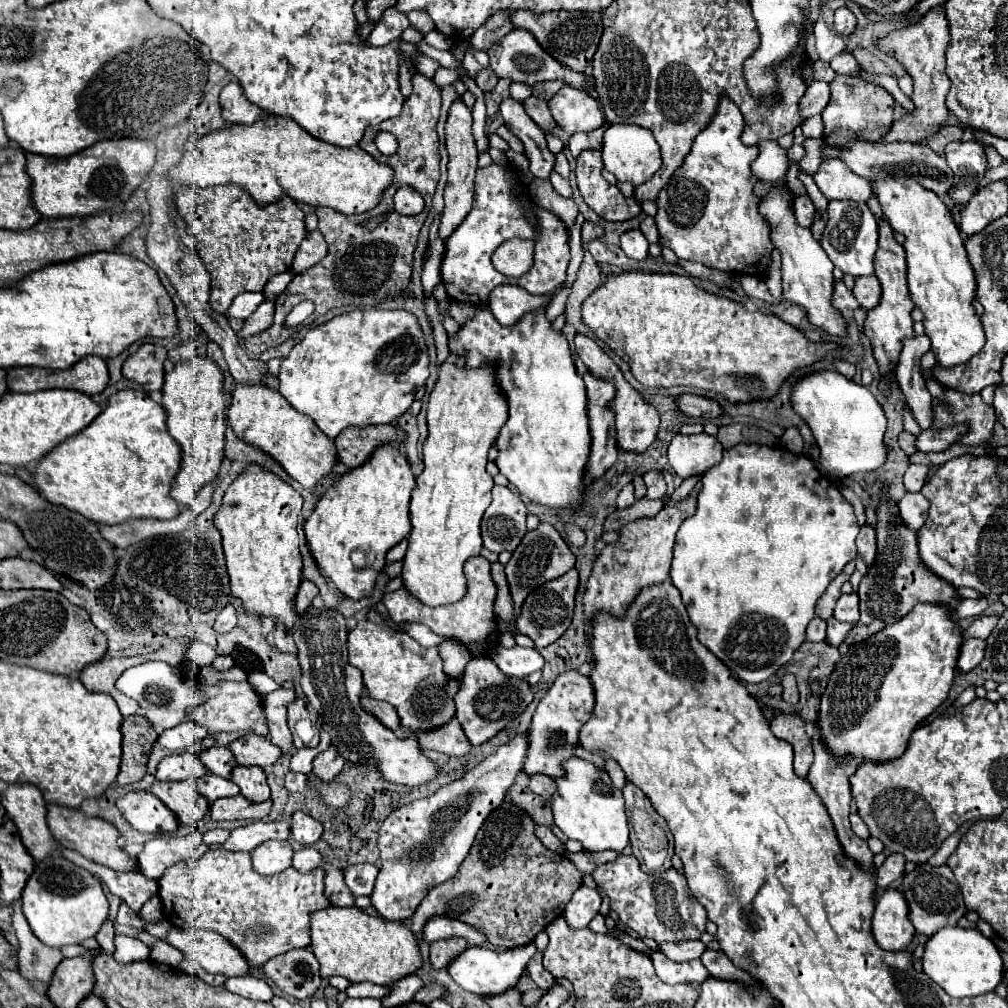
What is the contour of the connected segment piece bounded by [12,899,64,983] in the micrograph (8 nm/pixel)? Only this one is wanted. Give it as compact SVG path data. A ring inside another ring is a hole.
M20 899L14 901L14 929L16 929L16 937L20 943L18 949L18 959L20 959L20 973L28 979L38 979L48 983L52 979L52 973L56 969L56 965L64 959L60 949L52 949L48 945L44 945L30 929L24 913L22 913L22 905Z

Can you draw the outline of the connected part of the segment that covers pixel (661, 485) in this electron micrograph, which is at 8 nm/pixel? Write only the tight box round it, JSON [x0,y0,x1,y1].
[643,471,667,500]

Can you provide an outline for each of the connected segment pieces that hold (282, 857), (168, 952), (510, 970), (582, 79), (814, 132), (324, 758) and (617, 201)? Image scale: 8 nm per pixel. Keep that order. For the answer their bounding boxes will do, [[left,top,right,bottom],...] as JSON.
[[252,841,292,875],[150,943,182,967],[448,943,536,995],[488,29,594,89],[802,115,824,139],[312,745,344,781],[574,149,642,221]]

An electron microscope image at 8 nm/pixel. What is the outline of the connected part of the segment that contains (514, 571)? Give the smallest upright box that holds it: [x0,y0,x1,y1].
[506,523,574,617]

